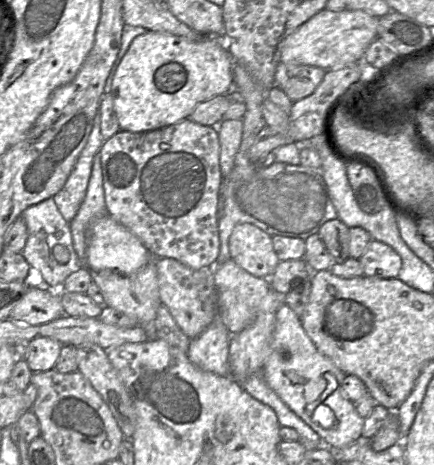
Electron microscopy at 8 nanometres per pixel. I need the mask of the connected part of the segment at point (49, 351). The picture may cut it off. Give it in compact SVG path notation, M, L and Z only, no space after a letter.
M36 337L25 344L25 357L32 372L44 372L54 368L62 344L50 337Z

